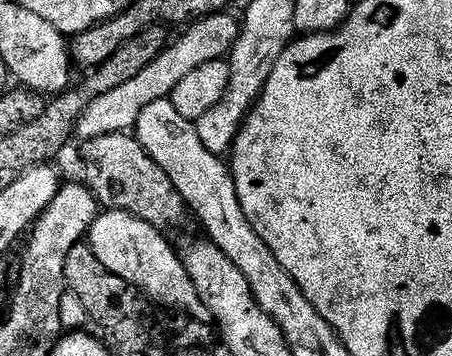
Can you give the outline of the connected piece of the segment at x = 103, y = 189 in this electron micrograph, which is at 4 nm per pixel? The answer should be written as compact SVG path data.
M132 133L108 134L87 138L81 145L81 166L85 169L84 185L97 197L98 207L122 210L147 224L158 228L177 226L187 218L185 201L179 196L175 184L151 160L151 156L138 144Z

